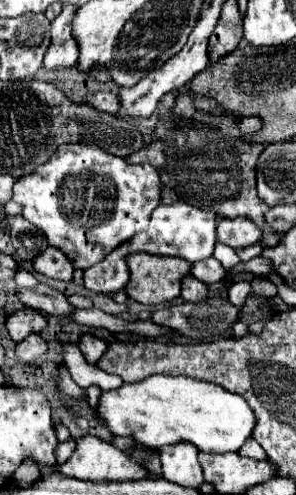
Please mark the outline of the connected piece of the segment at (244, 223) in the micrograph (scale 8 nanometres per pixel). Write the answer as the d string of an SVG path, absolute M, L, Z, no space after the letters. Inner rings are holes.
M246 217L220 219L218 221L218 241L234 249L250 247L262 239L262 231Z

